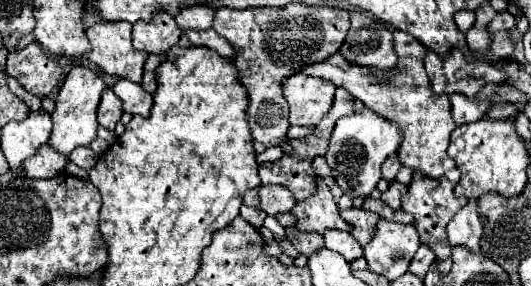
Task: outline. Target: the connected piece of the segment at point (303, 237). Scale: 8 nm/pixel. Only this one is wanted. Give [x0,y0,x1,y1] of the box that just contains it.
[286,227,324,257]

